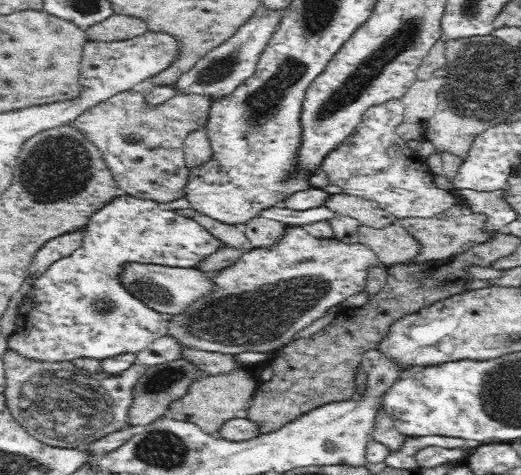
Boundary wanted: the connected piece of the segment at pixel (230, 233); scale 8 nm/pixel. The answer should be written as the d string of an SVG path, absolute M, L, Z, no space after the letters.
M192 208L185 210L169 210L171 210L171 212L175 212L175 214L179 214L179 216L195 220L212 236L215 236L215 238L230 248L239 248L239 250L243 250L243 252L251 252L251 250L254 250L251 241L247 239L243 232L240 231L240 227L236 225L219 222L219 220L209 218L208 216L197 212L197 210L193 210Z

